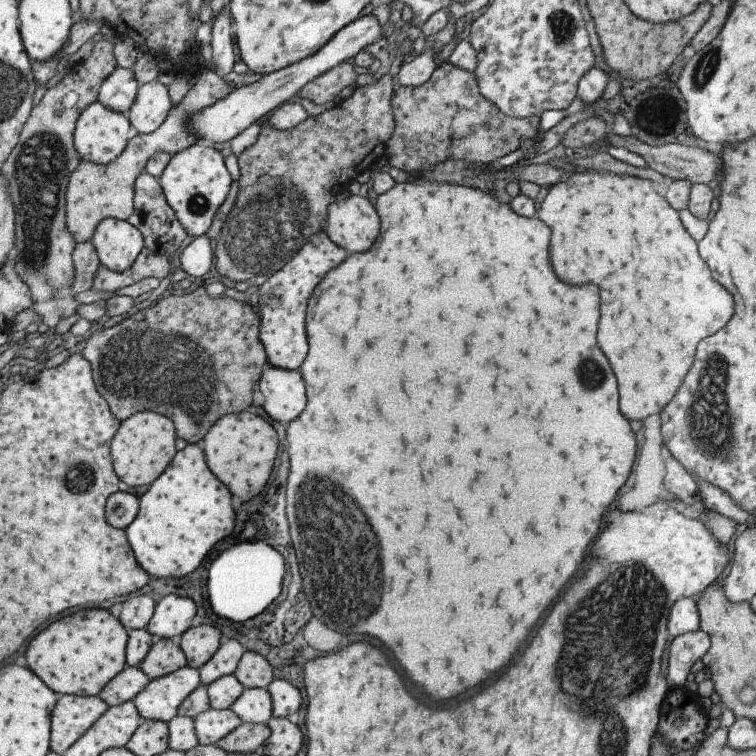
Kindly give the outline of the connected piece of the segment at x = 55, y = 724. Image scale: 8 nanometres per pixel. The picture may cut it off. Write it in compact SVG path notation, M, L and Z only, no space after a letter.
M60 695L50 716L49 751L62 755L107 709L98 696Z

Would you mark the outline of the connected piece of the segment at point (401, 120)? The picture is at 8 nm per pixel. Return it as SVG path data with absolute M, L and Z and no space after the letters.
M447 61L437 63L431 76L418 87L400 85L390 98L394 129L385 143L383 162L405 172L422 171L435 163L449 159L487 165L519 147L522 139L533 138L539 124L537 117L516 119L505 116L478 91L474 73L470 73Z

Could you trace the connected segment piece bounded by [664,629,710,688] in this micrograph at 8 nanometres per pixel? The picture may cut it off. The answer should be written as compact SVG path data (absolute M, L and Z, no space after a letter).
M701 629L673 637L667 652L667 674L664 676L669 688L682 687L684 681L689 678L689 668L709 647L709 635Z

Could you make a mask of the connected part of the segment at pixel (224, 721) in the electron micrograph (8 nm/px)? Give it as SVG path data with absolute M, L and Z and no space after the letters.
M207 708L193 718L193 726L199 745L215 745L240 723L239 718L229 709Z

